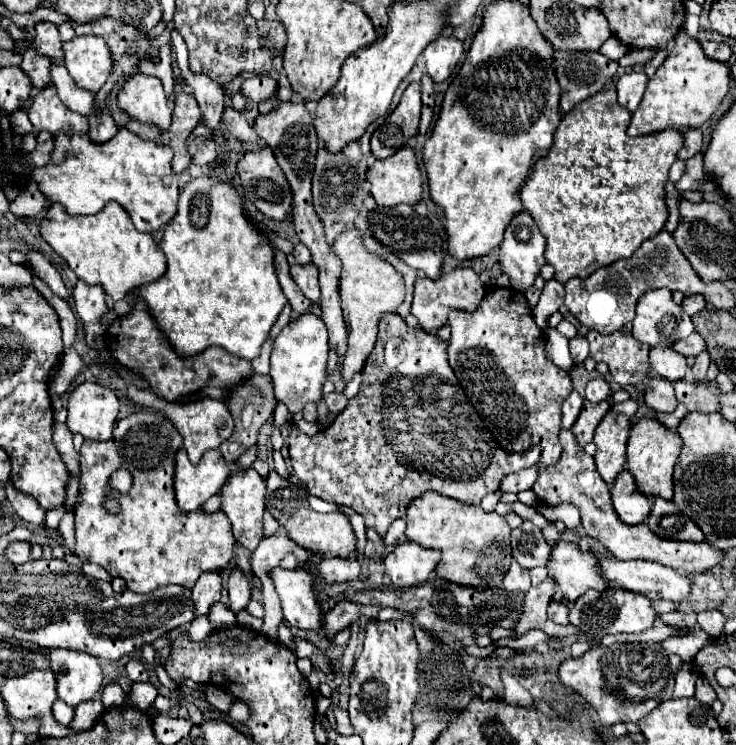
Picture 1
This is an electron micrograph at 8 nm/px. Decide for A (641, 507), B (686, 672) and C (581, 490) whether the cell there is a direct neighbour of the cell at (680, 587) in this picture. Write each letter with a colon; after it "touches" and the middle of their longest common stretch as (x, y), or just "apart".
A: apart
B: apart
C: touches (651, 561)

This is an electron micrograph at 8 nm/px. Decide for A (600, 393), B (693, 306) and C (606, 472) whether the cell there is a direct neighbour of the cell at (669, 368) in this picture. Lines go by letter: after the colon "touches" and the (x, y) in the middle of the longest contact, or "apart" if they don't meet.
A: apart
B: apart
C: apart

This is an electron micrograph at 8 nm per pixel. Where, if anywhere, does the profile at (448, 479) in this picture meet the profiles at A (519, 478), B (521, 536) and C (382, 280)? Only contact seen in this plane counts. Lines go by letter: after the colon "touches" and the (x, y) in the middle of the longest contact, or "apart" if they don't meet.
A: touches (510, 473)
B: apart
C: touches (376, 337)

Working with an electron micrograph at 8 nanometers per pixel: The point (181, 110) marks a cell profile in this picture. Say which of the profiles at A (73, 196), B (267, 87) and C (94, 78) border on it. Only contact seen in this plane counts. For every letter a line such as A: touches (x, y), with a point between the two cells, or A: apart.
A: touches (158, 144)
B: apart
C: apart

